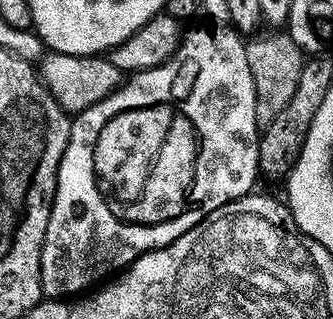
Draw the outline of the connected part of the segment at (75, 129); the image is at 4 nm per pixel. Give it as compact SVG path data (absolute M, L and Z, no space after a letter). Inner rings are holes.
M225 27L226 28L194 28L191 32L187 31L182 39L179 40L178 48L172 54L172 58L168 58L160 66L152 66L152 70L133 73L129 79L119 84L115 92L108 94L108 98L96 102L96 106L88 106L88 110L79 112L73 117L70 125L68 146L60 158L60 166L58 167L58 189L54 192L54 201L50 207L48 230L44 234L42 261L40 262L43 297L74 298L79 294L85 293L87 290L93 289L95 286L101 285L107 278L113 277L115 274L129 268L131 262L137 258L137 256L143 256L145 252L150 252L153 248L168 246L173 240L180 238L180 234L192 230L192 226L199 224L208 214L212 214L218 208L223 208L228 202L240 199L240 197L247 195L247 193L253 189L250 187L253 186L254 179L259 179L260 176L258 170L258 137L260 135L260 125L256 118L256 86L252 82L252 70L248 70L248 54L246 53L246 44L244 43L243 37L239 35L233 27ZM160 98L166 98L166 100L168 100L168 106L170 106L170 122L168 122L168 128L166 128L166 132L164 132L164 136L168 136L168 140L166 140L166 144L164 144L164 152L162 152L162 158L160 158L162 162L160 162L160 166L158 166L158 170L156 170L152 182L148 182L148 194L146 194L146 198L144 198L144 202L142 202L142 206L146 206L148 210L140 210L142 214L136 214L136 216L138 216L138 228L124 228L124 226L118 226L118 222L112 220L112 216L108 214L108 210L114 208L118 202L102 204L98 192L94 192L92 158L90 158L92 146L94 146L94 140L96 140L96 134L98 134L100 126L104 124L104 120L110 118L110 114L114 114L114 112L118 112L118 110L124 110L124 108L130 108L130 106L156 102L156 100L160 100Z

